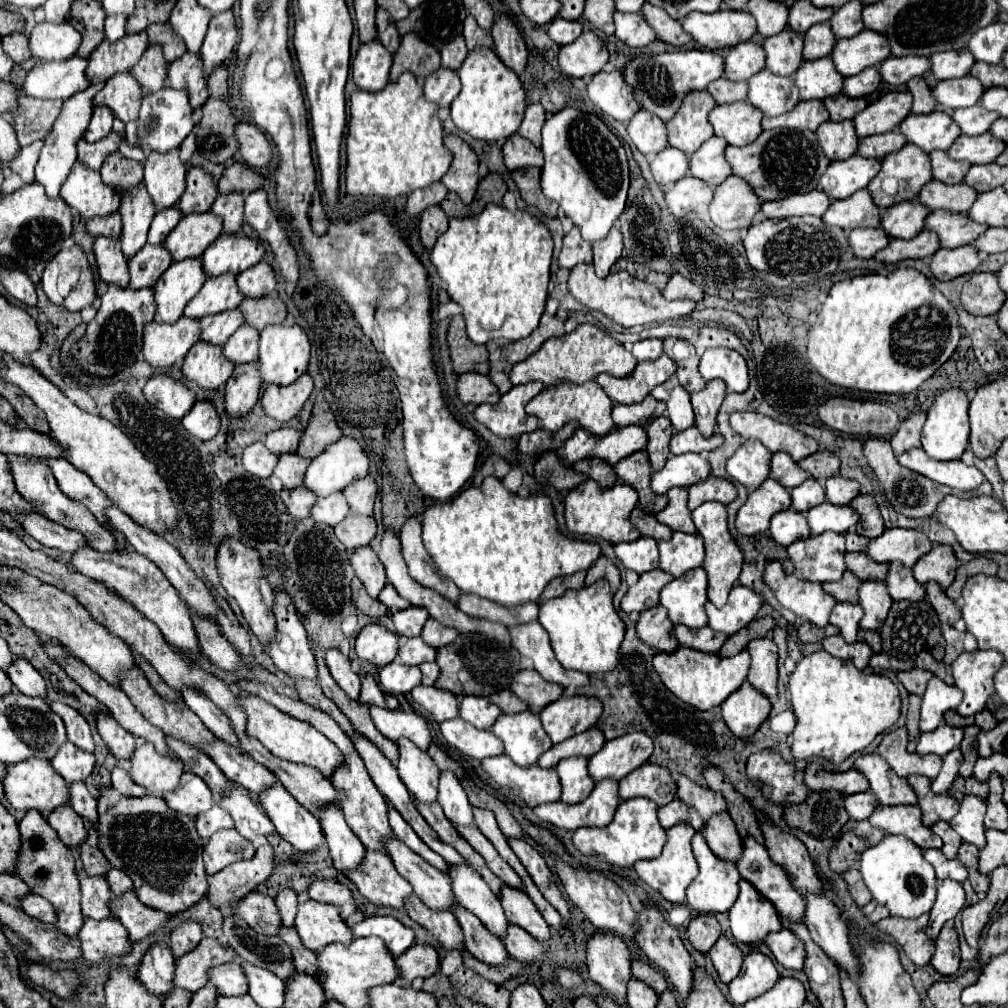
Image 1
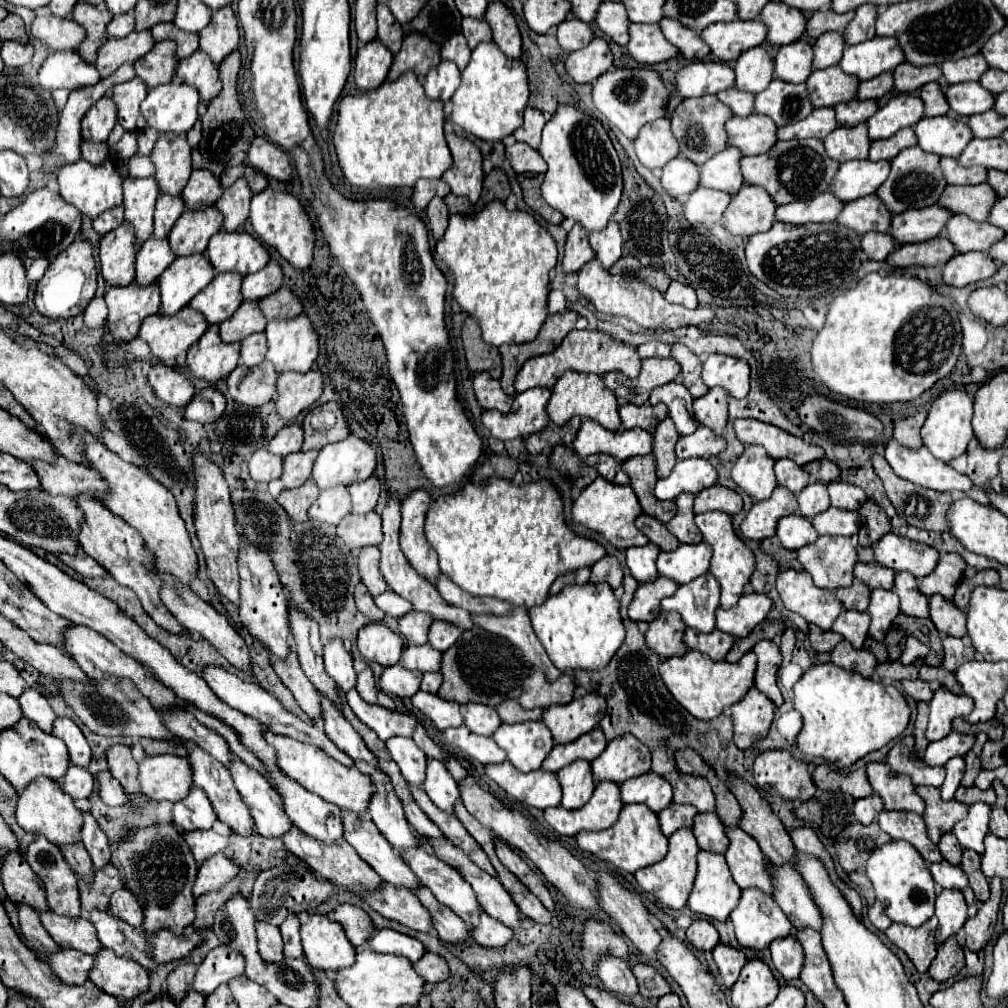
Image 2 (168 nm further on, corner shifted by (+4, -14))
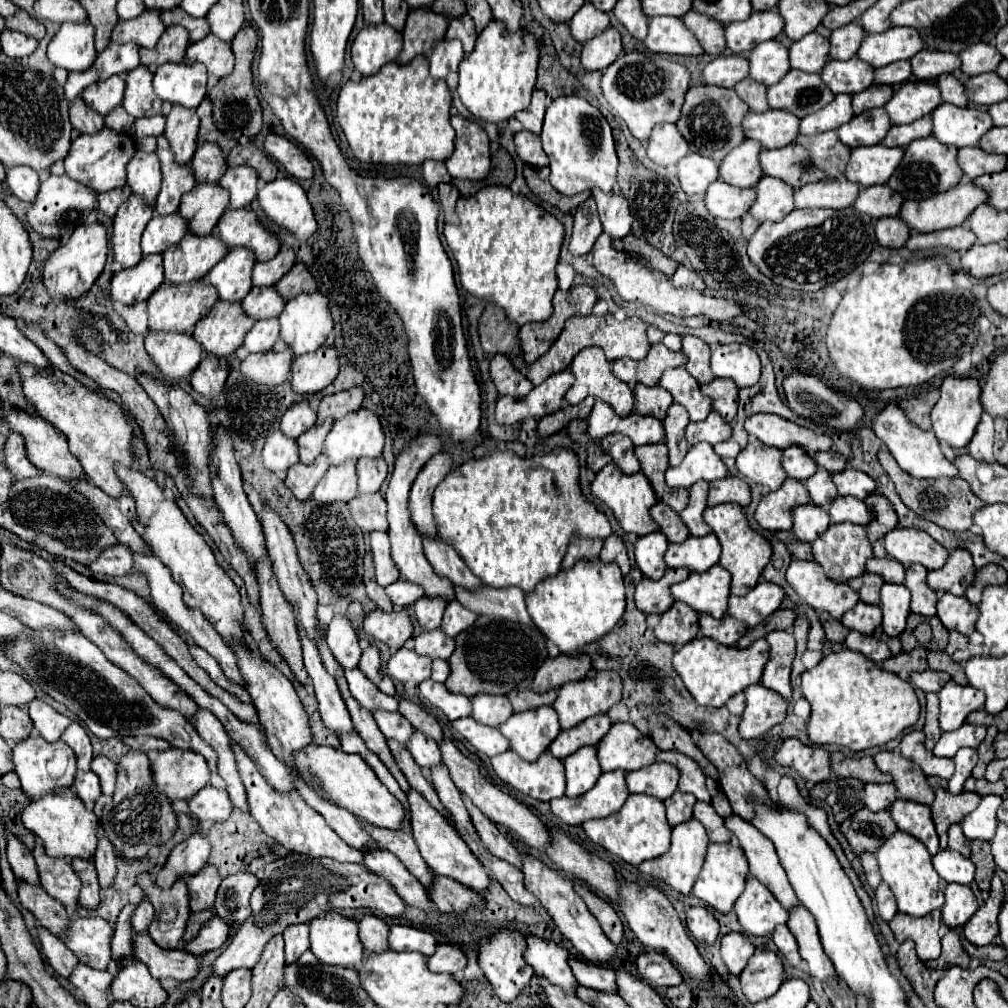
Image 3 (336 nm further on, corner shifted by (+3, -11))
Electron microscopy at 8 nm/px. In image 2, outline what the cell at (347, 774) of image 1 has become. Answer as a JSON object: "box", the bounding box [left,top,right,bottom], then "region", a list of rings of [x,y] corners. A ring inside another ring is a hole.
{"box":[202,664,354,766],"region":[[[214,664],[202,668],[202,678],[204,678],[206,684],[212,688],[212,692],[214,692],[220,700],[224,700],[230,708],[236,708],[236,710],[240,710],[242,714],[248,714],[248,716],[260,720],[268,730],[272,730],[272,732],[276,732],[276,734],[290,736],[290,738],[300,740],[300,742],[306,742],[306,744],[314,744],[314,746],[318,746],[320,750],[324,750],[328,756],[332,756],[334,760],[338,760],[338,762],[342,762],[342,764],[346,764],[346,766],[354,766],[352,758],[348,758],[348,754],[344,754],[340,748],[336,748],[336,744],[324,734],[320,722],[318,722],[318,724],[302,722],[298,716],[294,716],[292,712],[288,712],[270,692],[262,690],[258,684],[244,682],[244,680],[238,678],[236,674],[228,672],[224,666],[214,666]]]}

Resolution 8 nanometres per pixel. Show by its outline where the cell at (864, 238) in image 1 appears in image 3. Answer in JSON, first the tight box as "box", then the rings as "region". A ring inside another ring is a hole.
{"box":[875,217,909,249],"region":[[[889,217],[889,219],[879,219],[875,225],[875,237],[877,243],[889,249],[899,249],[905,245],[905,241],[909,239],[909,227],[905,227],[905,223],[901,223],[899,217]]]}

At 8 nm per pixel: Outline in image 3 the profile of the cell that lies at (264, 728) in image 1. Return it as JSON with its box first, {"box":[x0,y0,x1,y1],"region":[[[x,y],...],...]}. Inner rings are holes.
{"box":[293,743,405,829],"region":[[[311,743],[309,747],[295,751],[293,761],[301,777],[319,793],[325,795],[327,801],[337,803],[339,807],[345,807],[357,819],[365,819],[367,823],[373,823],[377,827],[387,829],[399,829],[401,821],[405,817],[405,811],[401,803],[387,791],[387,787],[377,779],[375,771],[363,761],[359,755],[349,755],[333,747],[323,747]]]}

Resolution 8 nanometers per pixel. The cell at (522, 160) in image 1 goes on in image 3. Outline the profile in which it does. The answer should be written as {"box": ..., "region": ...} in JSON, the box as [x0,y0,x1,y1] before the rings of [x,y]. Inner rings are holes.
{"box":[515,131,549,167],"region":[[[519,131],[515,135],[515,151],[519,159],[533,167],[545,167],[549,165],[549,159],[541,147],[541,139],[529,131]]]}

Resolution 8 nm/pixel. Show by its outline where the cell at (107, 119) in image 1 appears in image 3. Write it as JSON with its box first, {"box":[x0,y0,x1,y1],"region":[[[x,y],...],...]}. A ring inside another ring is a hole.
{"box":[83,75,125,117],"region":[[[115,75],[105,83],[97,83],[97,87],[89,87],[89,91],[85,91],[83,95],[83,101],[87,103],[87,107],[107,117],[117,105],[121,105],[123,87],[125,87],[125,79],[121,75]]]}

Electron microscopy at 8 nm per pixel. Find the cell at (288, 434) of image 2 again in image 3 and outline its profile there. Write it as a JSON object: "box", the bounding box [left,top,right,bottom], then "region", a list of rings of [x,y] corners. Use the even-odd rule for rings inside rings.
{"box":[281,401,317,439],"region":[[[301,401],[297,405],[293,405],[281,419],[281,431],[291,437],[297,439],[299,435],[303,435],[305,431],[309,431],[309,427],[313,427],[317,415],[315,411],[309,407],[307,401]]]}

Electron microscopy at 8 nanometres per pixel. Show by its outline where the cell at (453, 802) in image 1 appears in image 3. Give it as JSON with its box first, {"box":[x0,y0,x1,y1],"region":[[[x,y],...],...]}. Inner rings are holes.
{"box":[409,731,443,769],"region":[[[419,731],[413,733],[413,739],[409,741],[409,751],[421,769],[433,769],[435,765],[443,763],[439,745],[433,743],[433,739],[425,739],[425,735],[421,735]]]}

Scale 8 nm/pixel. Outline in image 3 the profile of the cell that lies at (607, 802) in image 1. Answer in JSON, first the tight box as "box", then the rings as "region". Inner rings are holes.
{"box":[551,771,629,825],"region":[[[609,771],[609,775],[601,773],[601,777],[597,779],[595,787],[591,791],[587,791],[581,797],[559,797],[551,801],[551,811],[555,817],[559,817],[565,825],[581,825],[583,821],[589,819],[603,819],[609,817],[613,813],[617,813],[621,809],[621,805],[625,803],[625,799],[629,797],[627,785],[625,785],[625,773],[623,771]]]}

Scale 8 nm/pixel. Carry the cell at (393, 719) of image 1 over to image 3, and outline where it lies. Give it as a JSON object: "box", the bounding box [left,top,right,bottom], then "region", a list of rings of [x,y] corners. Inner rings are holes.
{"box":[345,671,399,713],"region":[[[345,671],[345,679],[349,683],[351,695],[359,701],[359,705],[371,713],[375,711],[399,711],[399,701],[397,697],[389,697],[381,691],[377,691],[377,687],[373,687],[373,683],[367,683],[367,679],[357,671]]]}

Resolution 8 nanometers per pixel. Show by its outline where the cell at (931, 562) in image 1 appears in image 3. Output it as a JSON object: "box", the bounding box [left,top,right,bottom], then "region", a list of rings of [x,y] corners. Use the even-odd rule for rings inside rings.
{"box":[927,549,975,595],"region":[[[955,549],[951,551],[947,563],[941,569],[929,571],[927,585],[937,593],[953,593],[965,595],[965,587],[973,581],[975,567],[969,551]]]}

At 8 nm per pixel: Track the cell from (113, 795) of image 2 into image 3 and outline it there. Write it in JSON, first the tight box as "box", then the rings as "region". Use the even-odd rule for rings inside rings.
{"box":[91,755,117,799],"region":[[[99,755],[91,763],[91,771],[101,779],[103,797],[105,799],[111,799],[113,797],[113,791],[115,791],[115,781],[117,781],[117,765],[113,761],[109,761],[107,757]]]}

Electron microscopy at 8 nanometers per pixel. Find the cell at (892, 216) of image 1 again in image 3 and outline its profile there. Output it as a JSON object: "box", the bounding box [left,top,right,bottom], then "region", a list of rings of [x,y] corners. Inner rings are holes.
{"box":[899,181,985,233],"region":[[[961,181],[953,191],[941,193],[933,199],[907,200],[903,203],[899,217],[917,233],[931,233],[941,229],[961,225],[965,223],[965,215],[969,215],[975,207],[985,203],[985,191],[979,187],[973,187],[971,181]]]}

